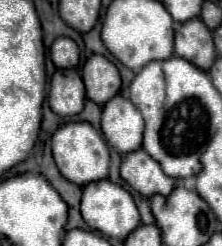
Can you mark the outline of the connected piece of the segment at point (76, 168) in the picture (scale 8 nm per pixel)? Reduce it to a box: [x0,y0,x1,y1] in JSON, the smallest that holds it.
[51,121,109,185]

